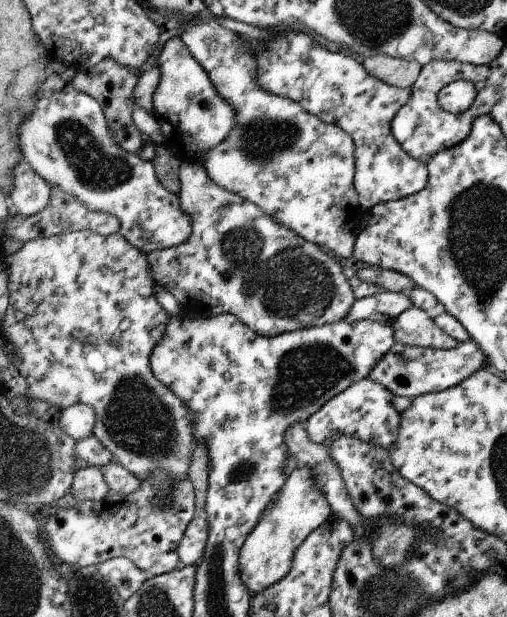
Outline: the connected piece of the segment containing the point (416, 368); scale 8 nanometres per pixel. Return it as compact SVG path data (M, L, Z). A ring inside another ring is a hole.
M471 339L449 350L421 348L395 343L394 347L368 376L373 382L384 386L393 396L410 398L429 393L443 392L467 380L487 364L484 351Z

